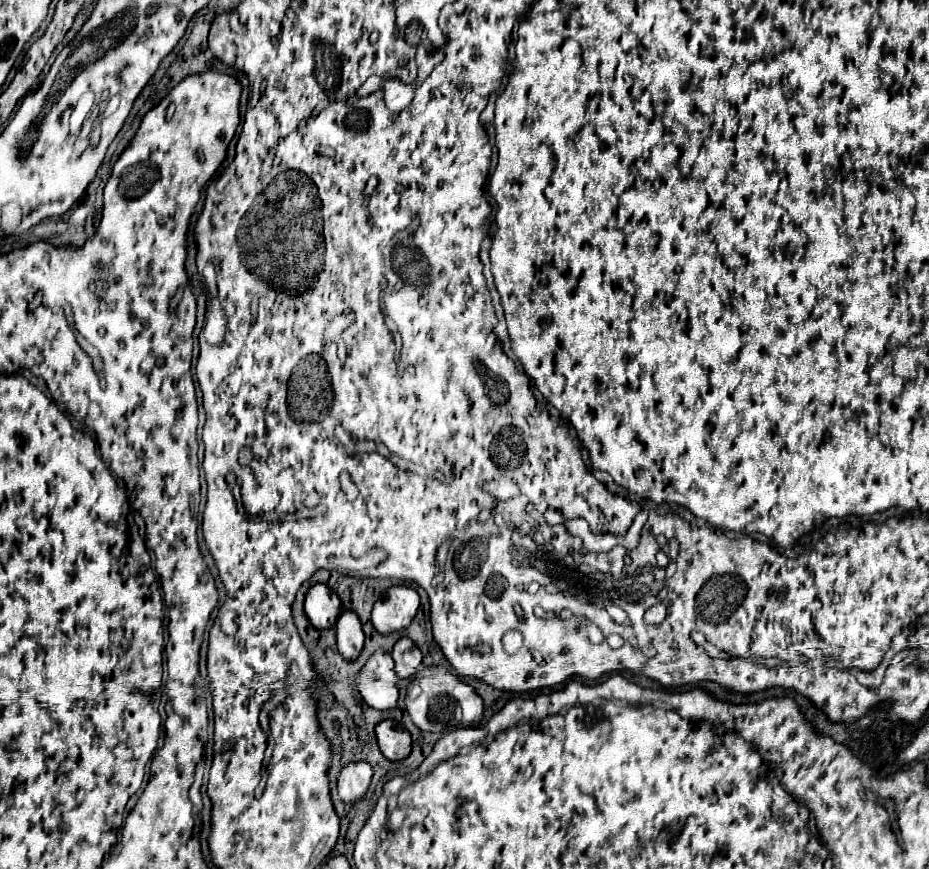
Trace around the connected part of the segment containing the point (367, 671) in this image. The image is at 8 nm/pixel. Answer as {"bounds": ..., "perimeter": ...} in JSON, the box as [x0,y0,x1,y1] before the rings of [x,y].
{"bounds":[357,650,397,712],"perimeter":[[[377,650],[359,672],[357,690],[371,708],[387,712],[397,708],[397,680],[393,658],[387,652]]]}

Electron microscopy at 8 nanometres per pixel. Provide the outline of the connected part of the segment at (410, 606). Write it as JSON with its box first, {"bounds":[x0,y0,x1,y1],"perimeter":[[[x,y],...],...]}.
{"bounds":[371,586,419,634],"perimeter":[[[393,586],[375,602],[371,622],[381,634],[401,632],[413,622],[417,610],[419,594],[407,586]]]}

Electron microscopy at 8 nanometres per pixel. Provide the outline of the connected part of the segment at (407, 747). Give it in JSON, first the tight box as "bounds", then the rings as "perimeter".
{"bounds":[375,720,411,762],"perimeter":[[[385,720],[375,728],[375,732],[377,732],[381,754],[387,760],[399,762],[399,760],[405,760],[409,756],[409,752],[411,752],[411,736],[399,724],[395,724],[393,720]]]}

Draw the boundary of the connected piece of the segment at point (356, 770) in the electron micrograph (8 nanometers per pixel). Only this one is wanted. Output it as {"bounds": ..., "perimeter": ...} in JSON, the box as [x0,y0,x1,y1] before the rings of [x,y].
{"bounds":[337,762,373,804],"perimeter":[[[353,762],[345,766],[337,780],[339,798],[345,804],[357,804],[365,800],[369,784],[371,784],[371,776],[373,776],[373,770],[367,762]]]}

